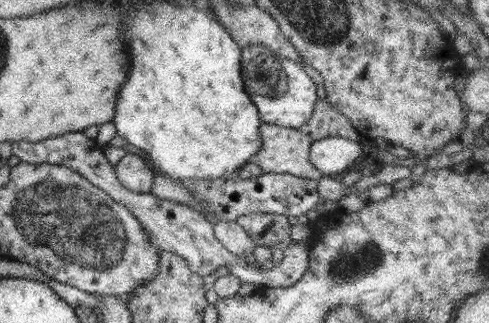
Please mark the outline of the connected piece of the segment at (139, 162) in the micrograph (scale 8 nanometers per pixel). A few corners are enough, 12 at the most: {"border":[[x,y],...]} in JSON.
{"border":[[126,153],[114,170],[122,186],[149,194],[153,170]]}

